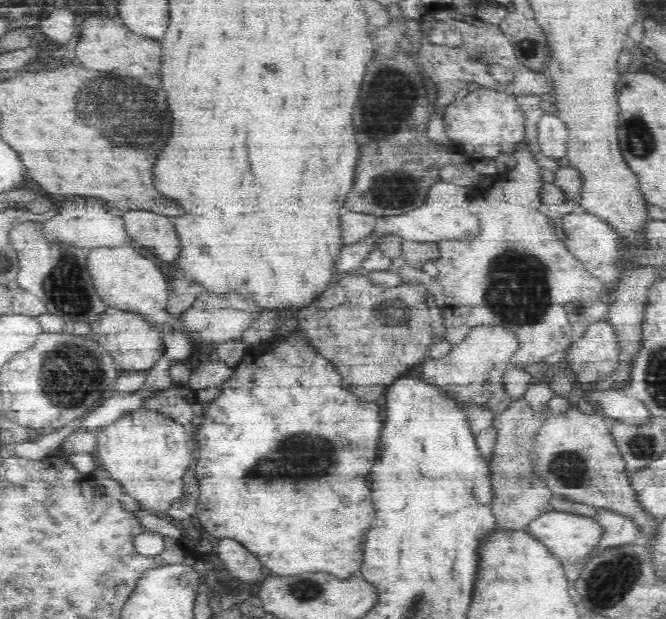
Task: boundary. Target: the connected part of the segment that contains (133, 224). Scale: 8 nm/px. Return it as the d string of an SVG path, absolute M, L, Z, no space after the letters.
M134 210L124 214L127 233L147 249L154 249L154 254L164 262L176 262L180 256L180 238L170 222L170 218L148 212Z

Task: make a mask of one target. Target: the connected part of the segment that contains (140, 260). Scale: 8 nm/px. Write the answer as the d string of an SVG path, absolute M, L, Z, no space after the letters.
M126 244L118 248L92 248L87 257L87 268L94 290L108 306L142 314L145 320L157 327L167 325L184 332L185 324L181 321L181 316L172 315L167 309L170 301L167 278L164 278L162 271L150 258L138 254L135 249Z

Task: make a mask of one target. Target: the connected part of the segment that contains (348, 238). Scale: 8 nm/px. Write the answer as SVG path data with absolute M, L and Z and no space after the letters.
M342 211L340 219L340 241L344 246L364 241L375 232L376 215Z

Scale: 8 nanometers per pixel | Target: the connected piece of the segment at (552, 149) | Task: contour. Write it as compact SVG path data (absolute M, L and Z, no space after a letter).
M548 110L537 122L539 148L546 157L558 160L565 156L568 134L565 122L558 115L551 114Z

